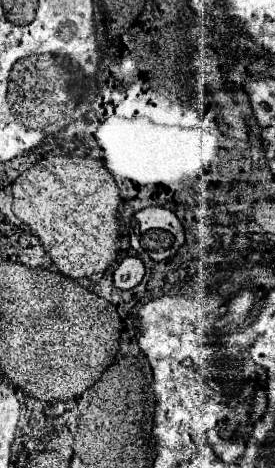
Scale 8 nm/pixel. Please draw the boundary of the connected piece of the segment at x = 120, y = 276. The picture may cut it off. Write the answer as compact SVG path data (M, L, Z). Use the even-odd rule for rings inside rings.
M126 257L114 271L114 285L118 289L132 289L144 277L144 263L138 257Z

